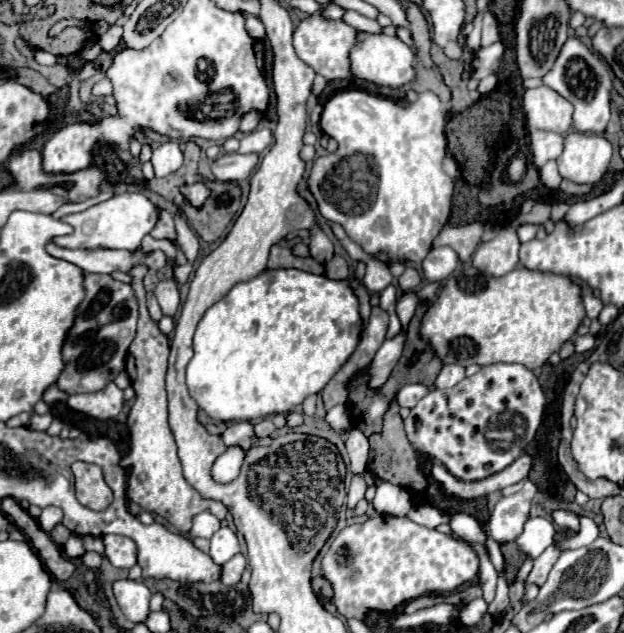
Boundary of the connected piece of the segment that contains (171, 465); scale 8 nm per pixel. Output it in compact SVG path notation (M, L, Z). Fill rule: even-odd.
M144 264L134 266L129 274L133 274L133 290L139 300L139 328L137 338L133 340L127 356L127 374L131 378L131 384L135 388L135 404L131 406L127 428L131 434L131 452L121 460L121 466L127 470L129 478L129 500L139 504L147 512L155 512L167 522L171 522L179 532L191 530L191 520L203 512L209 510L219 520L225 518L227 508L221 502L215 500L203 500L191 484L183 478L181 462L177 456L175 438L171 434L171 428L167 424L167 396L165 396L165 370L167 370L167 358L169 358L169 340L159 330L159 324L151 320L145 304L145 287L143 278L148 268Z

